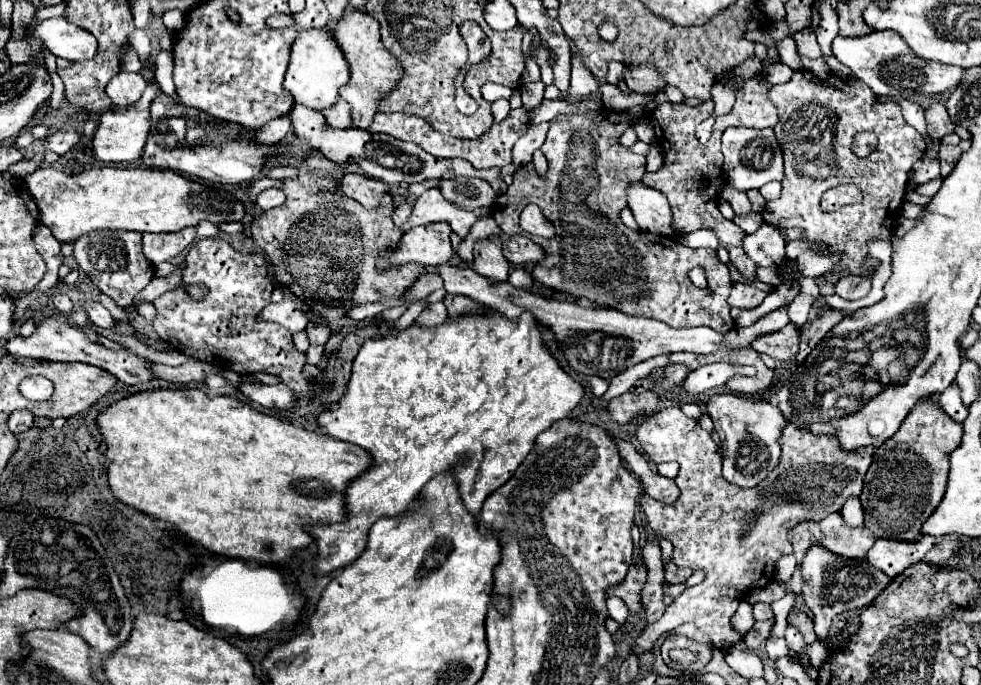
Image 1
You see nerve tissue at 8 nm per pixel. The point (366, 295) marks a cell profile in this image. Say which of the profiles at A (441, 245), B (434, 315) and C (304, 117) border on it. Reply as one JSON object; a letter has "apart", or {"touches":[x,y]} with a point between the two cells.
{"A":{"touches":[393,267]},"B":"apart","C":{"touches":[327,157]}}

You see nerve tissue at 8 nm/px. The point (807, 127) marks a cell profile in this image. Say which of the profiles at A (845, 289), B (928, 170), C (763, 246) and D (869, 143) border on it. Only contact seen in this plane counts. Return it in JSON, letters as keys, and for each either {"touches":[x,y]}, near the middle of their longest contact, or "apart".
{"A":{"touches":[856,275]},"B":{"touches":[912,168]},"C":{"touches":[771,225]},"D":{"touches":[869,153]}}

